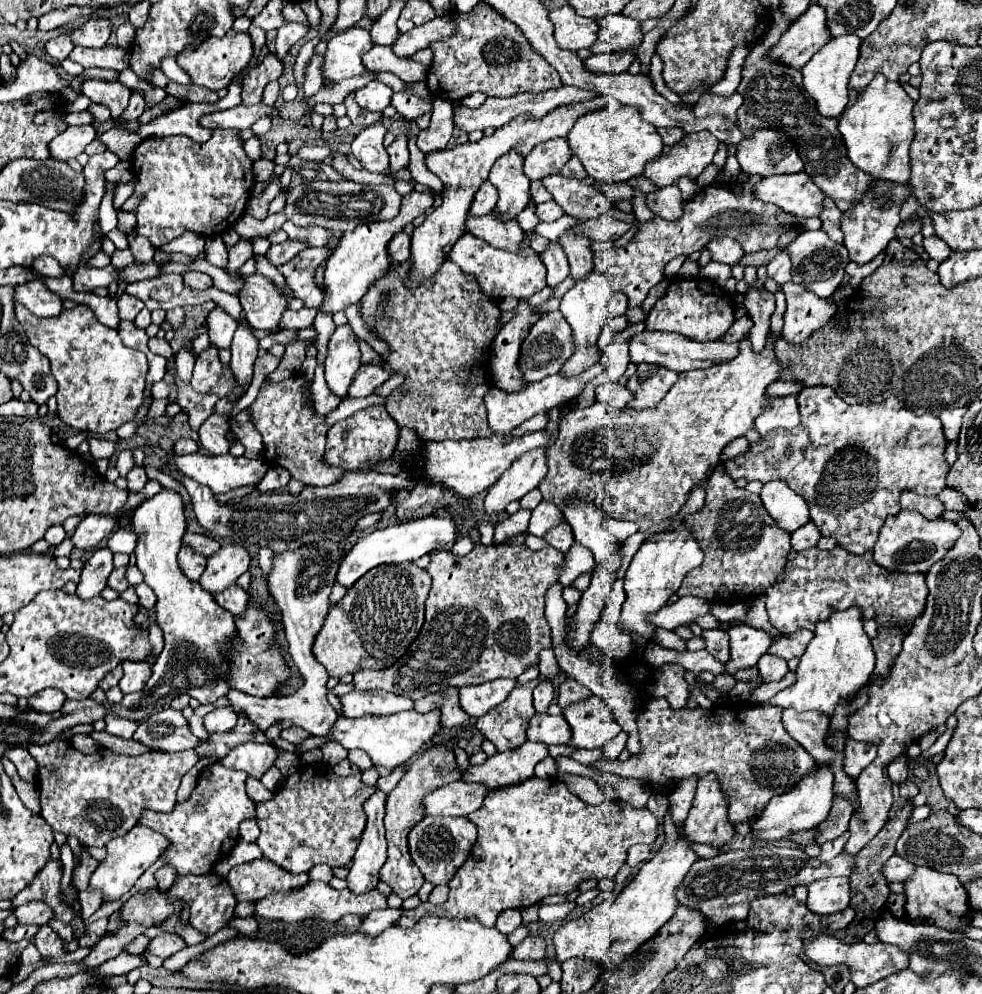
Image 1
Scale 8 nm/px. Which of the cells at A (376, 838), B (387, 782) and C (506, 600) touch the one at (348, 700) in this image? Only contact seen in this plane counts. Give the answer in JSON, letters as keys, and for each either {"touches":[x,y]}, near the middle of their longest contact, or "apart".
{"A":"apart","B":"apart","C":{"touches":[387,692]}}

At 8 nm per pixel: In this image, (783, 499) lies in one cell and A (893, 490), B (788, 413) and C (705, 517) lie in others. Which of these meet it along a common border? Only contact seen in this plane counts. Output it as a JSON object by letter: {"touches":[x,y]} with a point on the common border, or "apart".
{"A":{"touches":[794,491]},"B":"apart","C":{"touches":[772,516]}}

